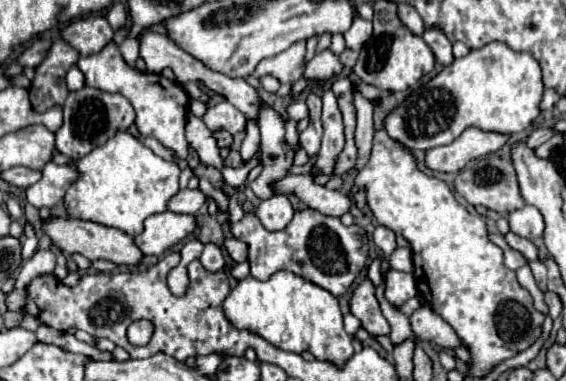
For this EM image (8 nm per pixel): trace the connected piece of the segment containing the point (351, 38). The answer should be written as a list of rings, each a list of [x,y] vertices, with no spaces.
[[[356,17],[350,31],[344,33],[346,47],[354,49],[354,51],[360,51],[364,47],[364,43],[370,39],[370,35],[372,35],[372,21]]]

